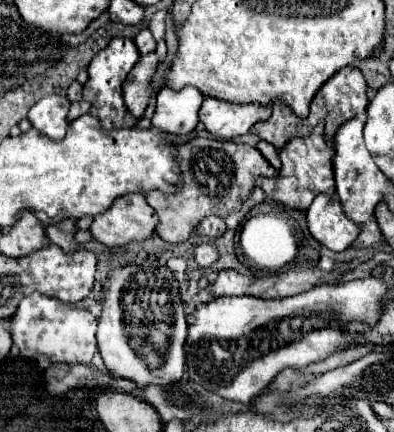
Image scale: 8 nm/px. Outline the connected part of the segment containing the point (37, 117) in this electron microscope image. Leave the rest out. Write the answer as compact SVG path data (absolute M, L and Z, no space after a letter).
M58 94L44 96L38 104L30 108L28 120L36 130L46 134L48 138L62 140L68 128L68 120L66 120L68 108L70 108L70 102L66 96L58 96Z

